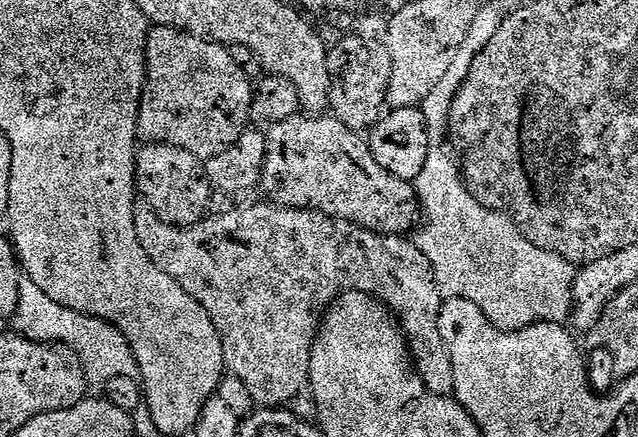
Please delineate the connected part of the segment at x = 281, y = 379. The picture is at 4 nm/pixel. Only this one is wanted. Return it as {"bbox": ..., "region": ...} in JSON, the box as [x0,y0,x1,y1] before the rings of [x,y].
{"bbox":[133,201,453,421],"region":[[[272,201],[264,202],[253,203],[250,207],[241,207],[238,211],[225,211],[222,215],[210,214],[189,227],[176,227],[167,224],[158,219],[156,213],[150,209],[142,209],[143,211],[137,209],[133,213],[133,220],[137,226],[137,236],[141,242],[141,247],[147,253],[147,257],[151,257],[151,261],[155,261],[155,265],[159,265],[159,269],[163,269],[173,278],[205,310],[207,317],[211,317],[211,321],[221,338],[226,368],[230,372],[233,370],[234,377],[245,386],[246,393],[257,402],[256,406],[261,409],[284,409],[293,415],[298,415],[302,421],[309,421],[314,418],[313,386],[309,380],[309,354],[313,352],[313,341],[317,337],[317,329],[321,325],[321,320],[329,304],[342,291],[352,291],[354,289],[366,291],[393,312],[406,340],[408,340],[413,369],[423,381],[425,388],[436,395],[452,396],[453,370],[451,369],[449,355],[445,352],[445,346],[439,337],[439,329],[437,328],[437,314],[441,311],[443,295],[439,290],[439,283],[433,274],[433,269],[429,266],[427,257],[422,253],[420,246],[416,242],[408,243],[408,238],[400,235],[380,235],[374,231],[363,229],[354,223],[348,223],[342,219],[332,219],[330,215],[320,215],[318,211],[304,211],[298,207],[278,207]]]}

